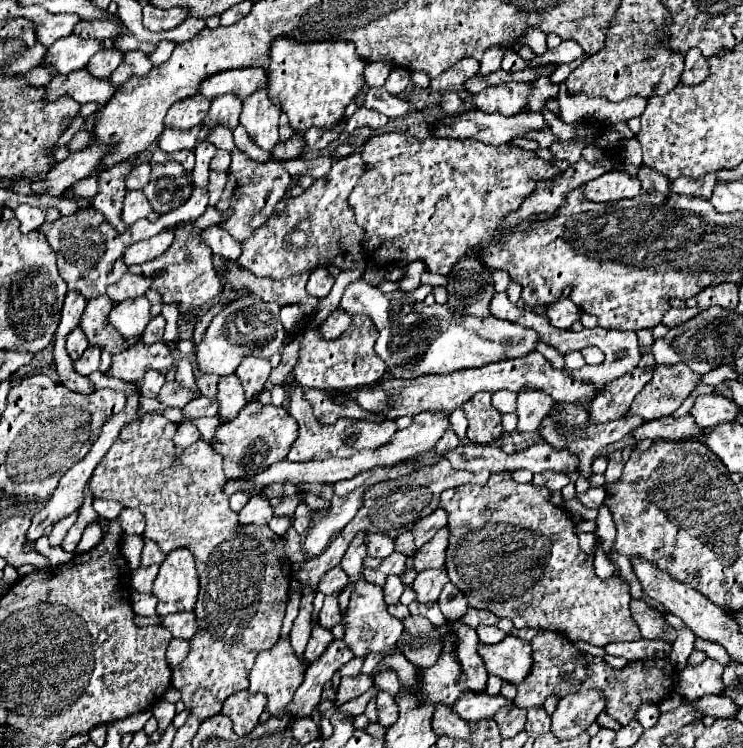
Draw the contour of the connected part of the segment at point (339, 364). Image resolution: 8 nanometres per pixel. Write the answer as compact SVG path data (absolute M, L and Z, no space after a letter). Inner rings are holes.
M355 314L351 326L341 334L341 338L333 342L321 340L317 330L303 332L299 362L293 368L297 384L325 392L345 392L345 390L355 390L357 386L367 386L383 380L387 364L375 354L373 346L377 336L379 332L367 314Z

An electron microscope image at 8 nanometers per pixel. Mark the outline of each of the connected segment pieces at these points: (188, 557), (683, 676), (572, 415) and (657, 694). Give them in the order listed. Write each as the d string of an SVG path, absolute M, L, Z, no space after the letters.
M177 548L167 554L155 578L153 594L159 598L159 616L195 608L199 594L199 578L193 554L187 548Z
M707 658L703 664L687 666L677 674L675 692L689 702L707 694L721 696L725 692L721 676L723 676L723 666L717 660Z
M557 402L557 404L551 408L551 412L541 420L541 426L539 426L537 432L541 434L541 438L543 438L547 444L555 446L557 450L569 450L569 452L577 454L577 456L579 456L579 462L581 462L579 474L589 476L589 466L591 466L595 454L597 454L599 450L603 450L605 446L609 446L609 444L621 440L623 436L631 434L633 428L641 426L643 422L645 422L645 418L641 418L641 416L623 414L621 418L611 420L611 422L605 422L605 424L589 424L589 410L587 410L587 406Z
M542 631L531 640L533 646L533 666L527 678L517 684L515 704L519 708L535 708L543 706L549 696L565 696L569 692L577 692L579 688L597 686L605 692L607 698L607 714L613 716L621 726L627 726L637 718L637 708L643 704L659 704L667 698L673 686L663 686L663 682L673 674L673 666L667 658L653 660L637 660L629 662L623 670L615 670L605 664L605 660L589 656L577 650L567 638L553 631Z

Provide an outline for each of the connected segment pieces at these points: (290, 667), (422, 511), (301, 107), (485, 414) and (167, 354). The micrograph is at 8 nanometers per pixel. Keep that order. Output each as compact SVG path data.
M279 638L277 644L273 644L269 650L261 650L257 656L257 662L249 674L251 686L249 690L255 692L263 692L267 696L267 708L271 716L281 714L281 710L291 702L295 690L299 688L299 684L305 678L305 660L299 660L295 650L289 644L289 638Z
M439 460L435 466L413 470L411 474L407 474L407 476L403 476L403 478L377 482L375 486L371 486L371 488L365 490L361 508L359 508L359 512L355 514L355 518L349 522L349 526L345 526L345 530L343 530L317 558L307 560L305 568L299 570L299 574L297 574L299 582L303 582L303 584L307 582L307 584L311 584L311 586L317 588L319 578L321 578L327 570L331 570L333 566L337 566L337 564L341 562L341 558L343 558L343 554L347 552L351 540L353 540L361 530L379 532L379 534L389 534L391 538L397 538L397 536L401 536L403 532L413 530L413 526L415 526L417 520L427 518L429 514L433 514L433 510L437 510L437 506L439 506L439 494L441 494L443 490L447 490L447 488L457 488L457 486L461 486L461 484L477 484L477 486L483 486L487 480L489 480L489 470L481 470L481 472L453 470L453 468L449 466L449 462Z
M277 36L269 50L267 90L273 100L281 102L283 112L295 130L311 126L329 128L343 118L345 106L355 100L365 84L365 60L357 54L351 42L299 42L287 36Z
M475 394L463 406L465 418L469 422L467 438L475 444L489 444L503 436L501 414L491 404L491 394Z
M139 342L113 354L113 362L107 370L107 376L121 378L125 382L137 382L145 376L147 370L167 372L173 368L173 364L175 360L167 344L157 342L153 346L145 346L143 342Z

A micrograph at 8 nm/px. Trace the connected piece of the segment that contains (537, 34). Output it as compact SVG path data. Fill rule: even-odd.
M535 28L523 30L521 36L517 38L517 44L513 44L511 50L519 50L519 46L529 46L537 56L541 56L547 50L545 34L541 34L541 30L535 30Z

